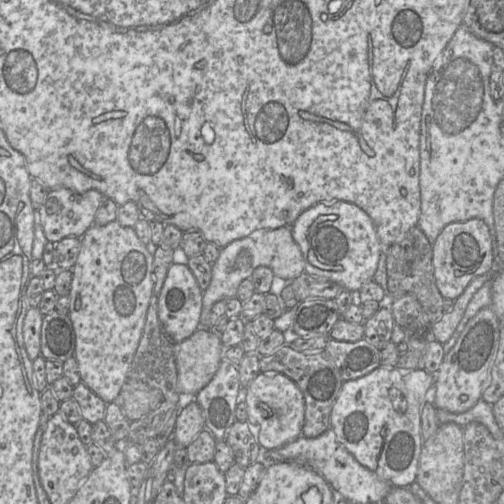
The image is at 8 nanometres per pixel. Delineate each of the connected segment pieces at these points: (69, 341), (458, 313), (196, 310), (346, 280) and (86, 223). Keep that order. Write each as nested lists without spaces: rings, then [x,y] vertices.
[[[56,310],[43,317],[41,328],[41,357],[64,362],[74,357],[75,331],[67,314]]]
[[[487,272],[474,278],[464,292],[455,300],[452,311],[444,313],[441,319],[431,326],[431,337],[441,344],[446,343],[456,330],[474,294],[484,284],[491,282],[493,277],[493,273]]]
[[[179,258],[170,265],[162,290],[158,296],[158,316],[161,325],[174,343],[186,340],[199,329],[202,304],[203,291],[186,261]]]
[[[343,200],[317,203],[289,227],[304,258],[304,273],[328,279],[353,293],[373,280],[383,246],[373,220],[355,203]]]
[[[50,188],[43,204],[37,209],[38,224],[49,242],[58,243],[66,237],[81,238],[94,224],[97,210],[104,196],[97,190],[73,191],[67,188]]]

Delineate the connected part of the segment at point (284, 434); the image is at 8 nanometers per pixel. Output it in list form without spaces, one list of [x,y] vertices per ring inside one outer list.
[[[260,372],[247,388],[242,388],[241,399],[247,405],[247,422],[264,451],[279,449],[302,435],[305,421],[304,396],[297,384],[284,374]]]

